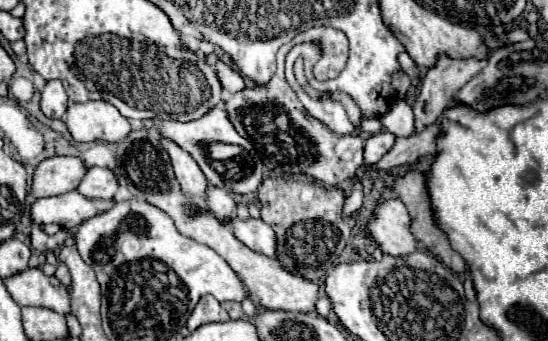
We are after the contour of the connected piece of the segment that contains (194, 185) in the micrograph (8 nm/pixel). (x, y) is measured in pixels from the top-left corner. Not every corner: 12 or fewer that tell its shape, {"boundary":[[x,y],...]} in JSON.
{"boundary":[[160,140],[182,190],[204,198],[208,182],[188,152]]}

